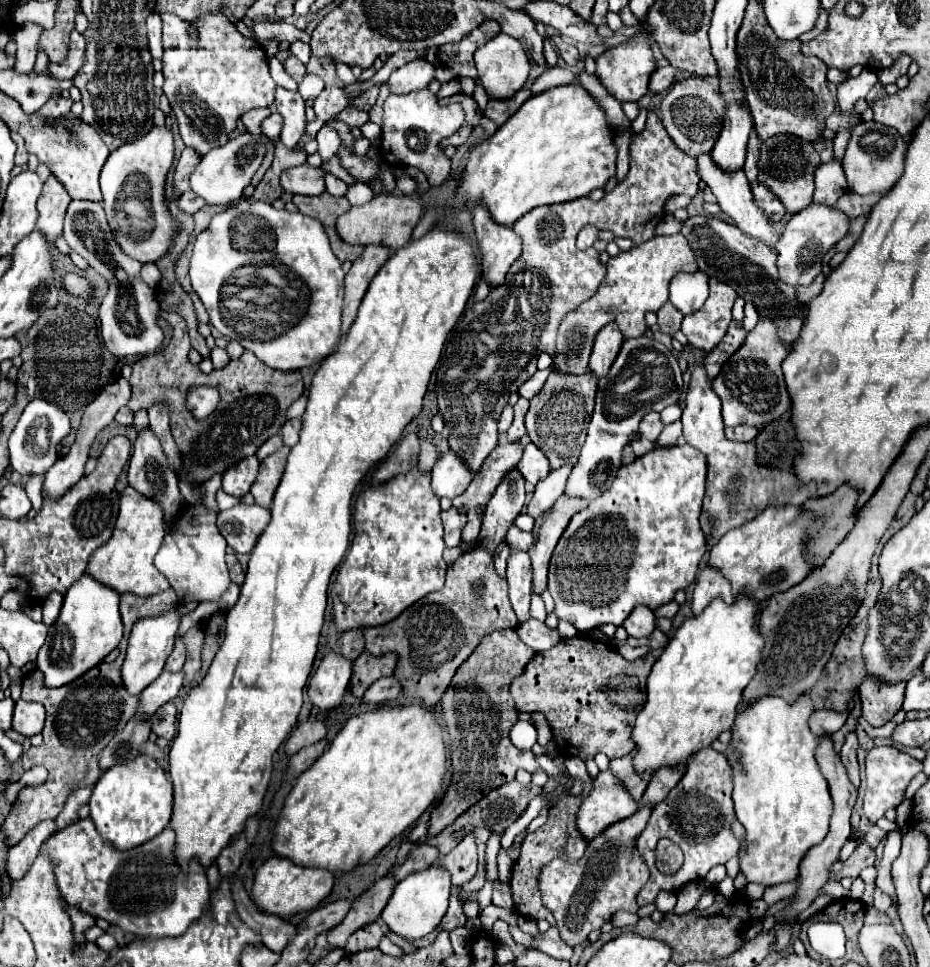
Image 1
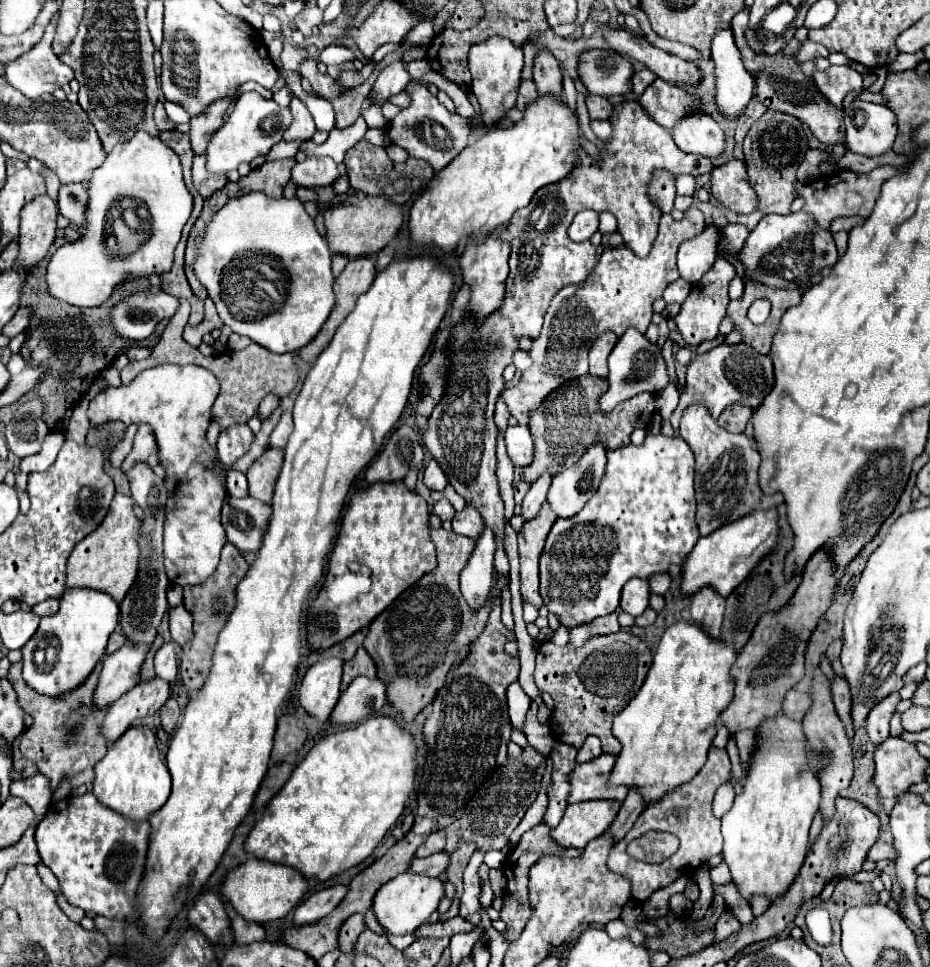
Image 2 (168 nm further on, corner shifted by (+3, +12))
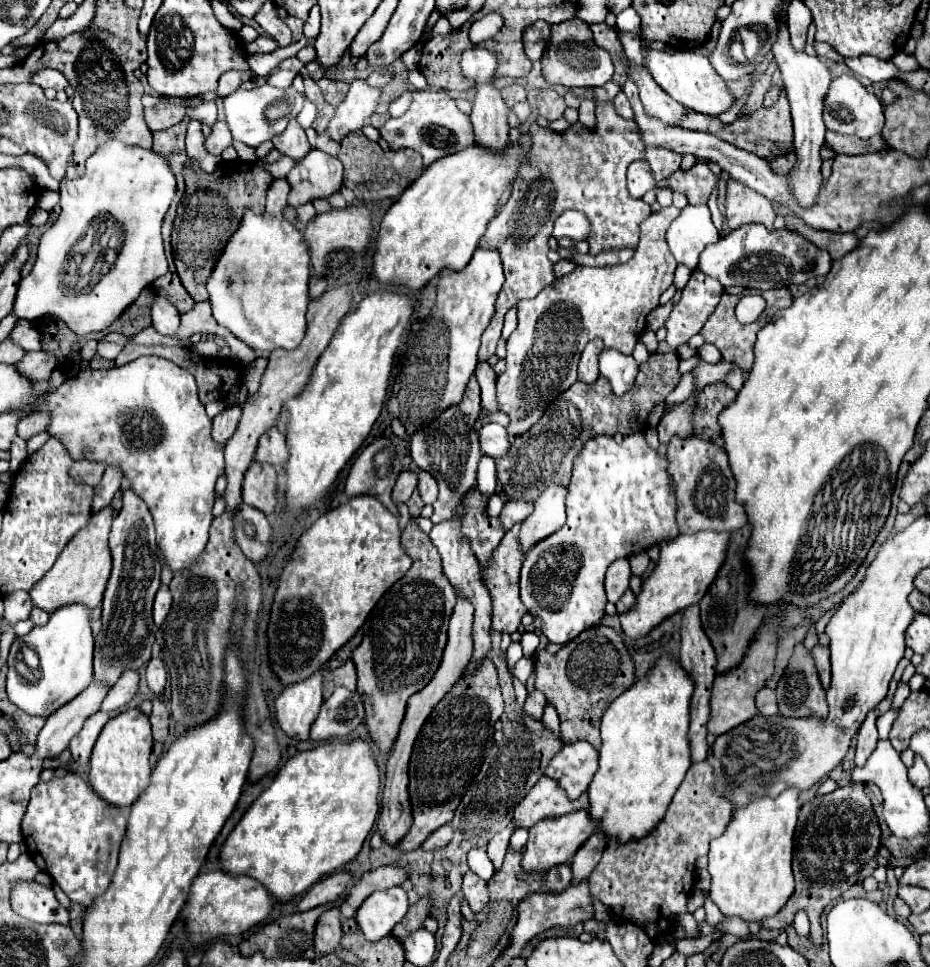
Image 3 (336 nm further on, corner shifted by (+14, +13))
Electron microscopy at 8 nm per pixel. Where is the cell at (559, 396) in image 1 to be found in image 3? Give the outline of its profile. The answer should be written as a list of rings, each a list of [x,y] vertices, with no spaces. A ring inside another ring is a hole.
[[[654,352],[648,362],[640,364],[640,374],[632,386],[622,396],[612,394],[608,380],[600,376],[594,384],[576,382],[566,392],[562,392],[544,412],[538,424],[534,424],[528,432],[516,436],[508,454],[496,460],[498,482],[502,484],[502,492],[508,500],[524,500],[536,502],[536,498],[550,486],[560,484],[568,486],[572,476],[572,460],[580,452],[586,440],[596,434],[614,436],[620,432],[622,436],[630,436],[634,432],[644,432],[648,428],[648,416],[656,404],[664,402],[664,398],[676,388],[680,382],[678,372],[680,358],[674,352]]]

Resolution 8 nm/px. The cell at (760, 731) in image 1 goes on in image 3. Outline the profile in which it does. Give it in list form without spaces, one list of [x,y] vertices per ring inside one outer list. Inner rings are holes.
[[[796,788],[784,790],[778,798],[758,798],[750,796],[750,804],[744,808],[736,808],[732,820],[728,822],[726,832],[710,842],[708,852],[708,872],[710,872],[710,900],[720,908],[724,916],[740,916],[744,922],[762,922],[778,914],[778,910],[788,902],[794,892],[792,878],[792,846],[794,846],[794,828],[798,820],[798,792]]]

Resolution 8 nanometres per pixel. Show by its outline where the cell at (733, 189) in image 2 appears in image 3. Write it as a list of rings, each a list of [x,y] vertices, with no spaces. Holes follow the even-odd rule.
[[[706,162],[694,164],[690,170],[676,170],[668,176],[668,186],[688,198],[688,204],[706,204],[710,192],[714,190],[716,178],[706,166]]]

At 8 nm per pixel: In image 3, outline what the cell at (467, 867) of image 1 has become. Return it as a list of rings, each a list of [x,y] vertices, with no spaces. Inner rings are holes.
[[[384,866],[384,868],[376,868],[366,872],[354,886],[352,890],[348,890],[348,894],[344,896],[342,904],[340,904],[340,914],[342,918],[352,918],[356,914],[356,910],[360,908],[360,904],[376,890],[384,890],[384,888],[392,888],[396,884],[402,884],[408,878],[408,874],[398,868],[398,866]]]

